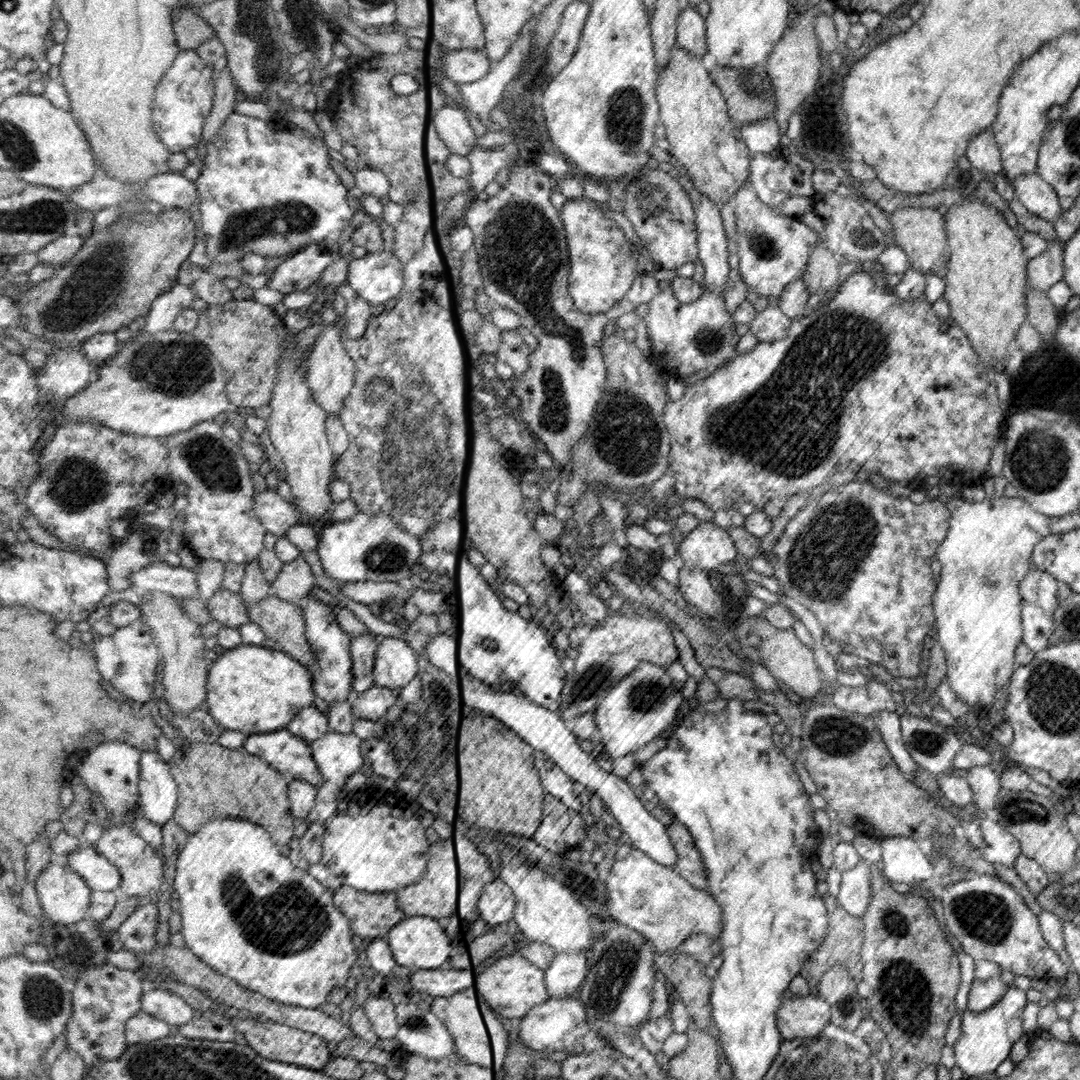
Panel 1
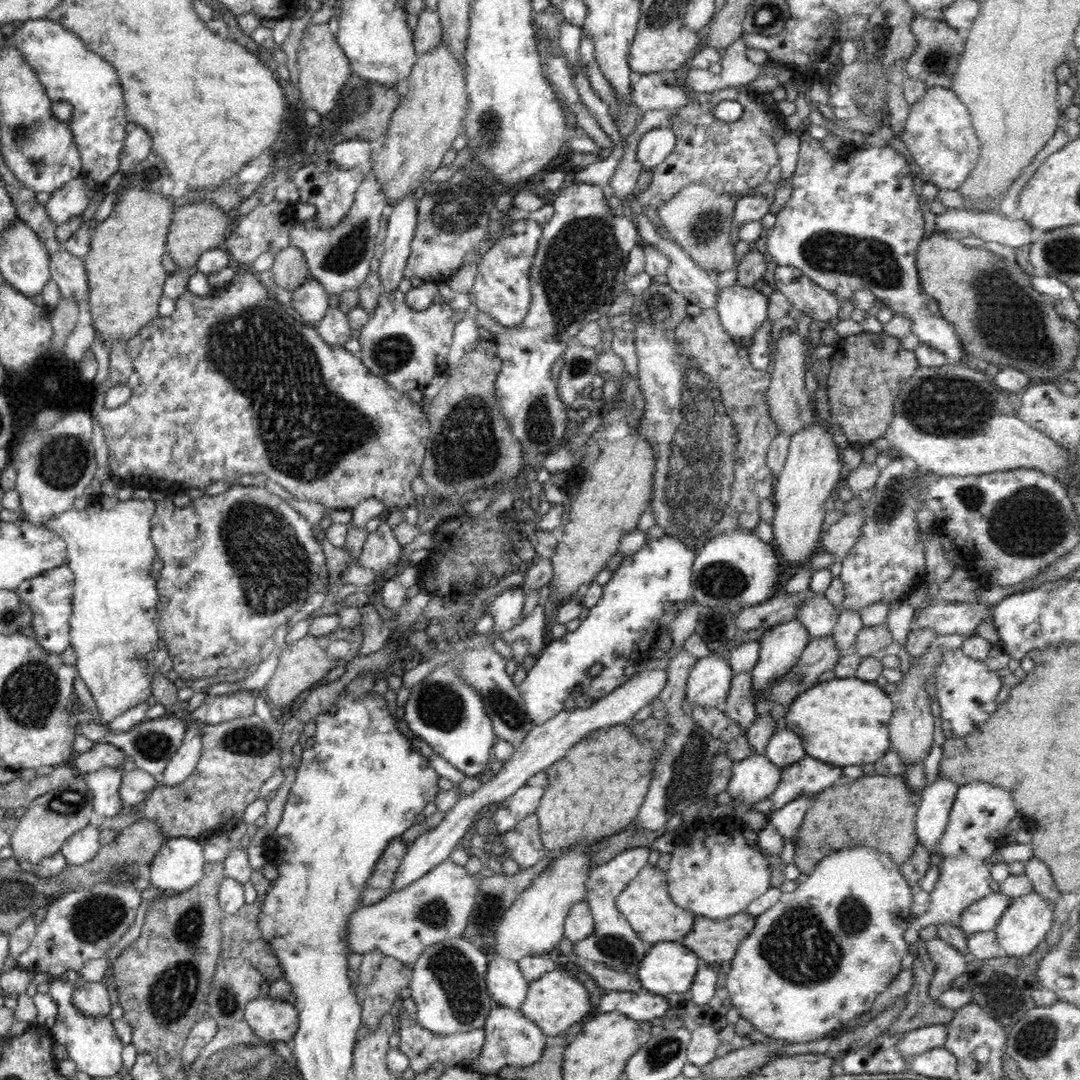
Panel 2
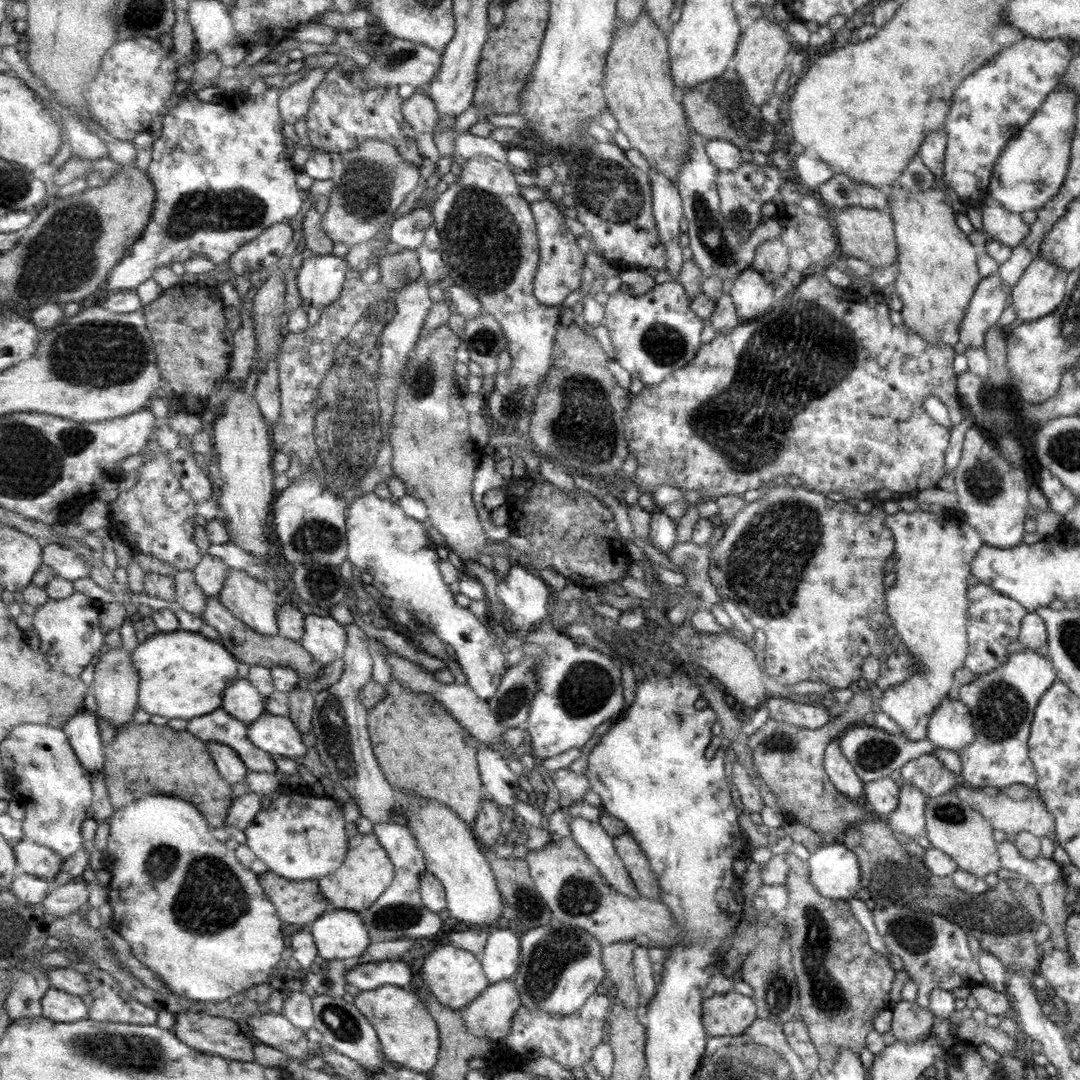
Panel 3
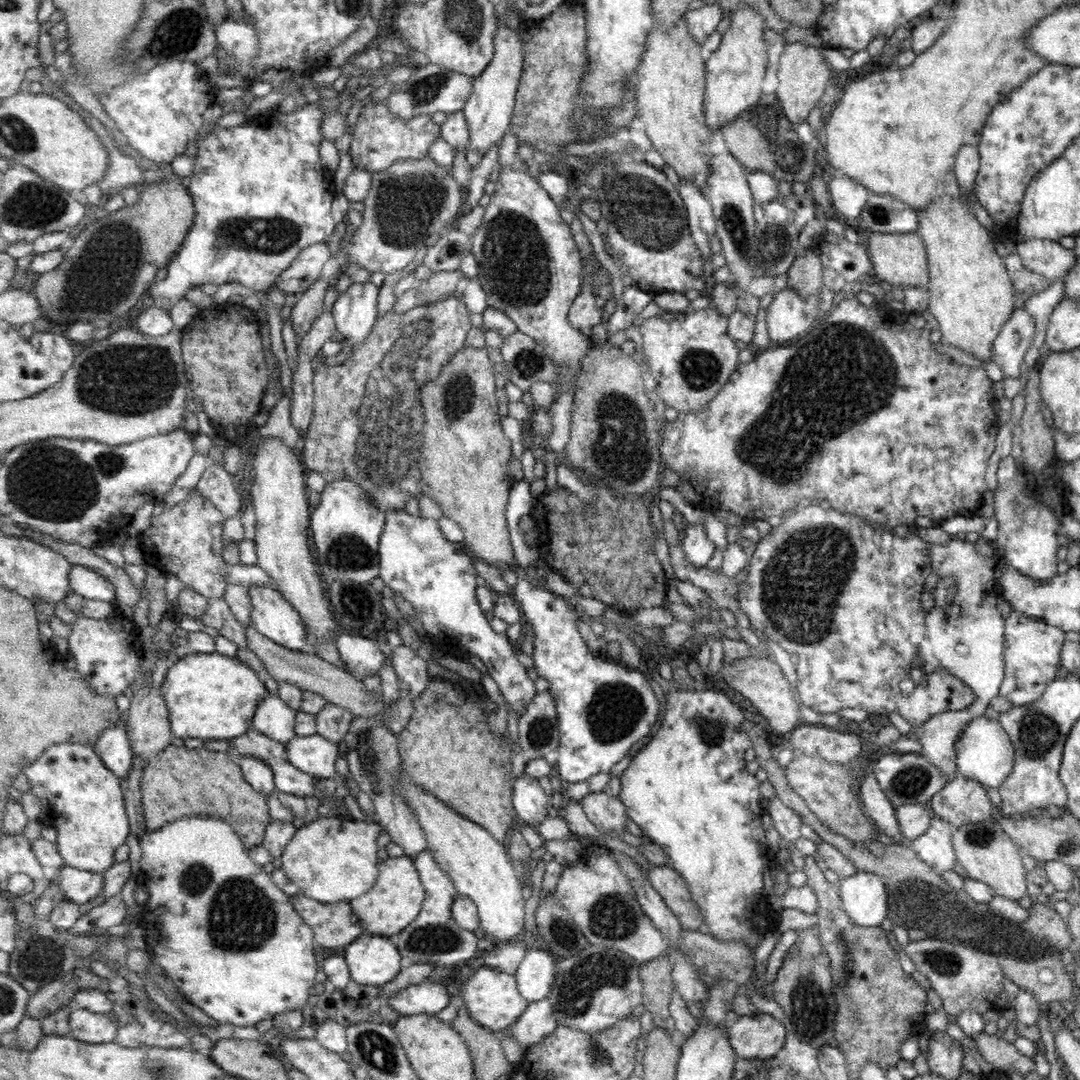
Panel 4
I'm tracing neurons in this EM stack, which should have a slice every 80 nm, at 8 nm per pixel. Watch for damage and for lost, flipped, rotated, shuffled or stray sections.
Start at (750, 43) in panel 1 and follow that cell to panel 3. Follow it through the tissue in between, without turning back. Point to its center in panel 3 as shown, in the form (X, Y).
(707, 36)

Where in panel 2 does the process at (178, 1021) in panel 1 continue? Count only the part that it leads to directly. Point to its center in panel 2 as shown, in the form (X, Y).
(913, 1043)

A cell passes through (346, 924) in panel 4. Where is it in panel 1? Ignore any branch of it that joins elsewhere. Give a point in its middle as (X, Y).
(372, 915)

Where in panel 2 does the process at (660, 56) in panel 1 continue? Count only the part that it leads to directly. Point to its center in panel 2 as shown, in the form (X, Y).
(453, 3)

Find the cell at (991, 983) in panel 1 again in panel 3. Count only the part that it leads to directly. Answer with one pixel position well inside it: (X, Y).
(911, 1022)

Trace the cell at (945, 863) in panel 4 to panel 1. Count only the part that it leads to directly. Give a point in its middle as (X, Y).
(985, 782)

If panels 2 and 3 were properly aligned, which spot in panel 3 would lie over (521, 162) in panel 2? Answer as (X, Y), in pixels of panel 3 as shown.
(551, 143)

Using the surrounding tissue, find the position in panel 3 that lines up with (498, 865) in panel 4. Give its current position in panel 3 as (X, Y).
(465, 841)

